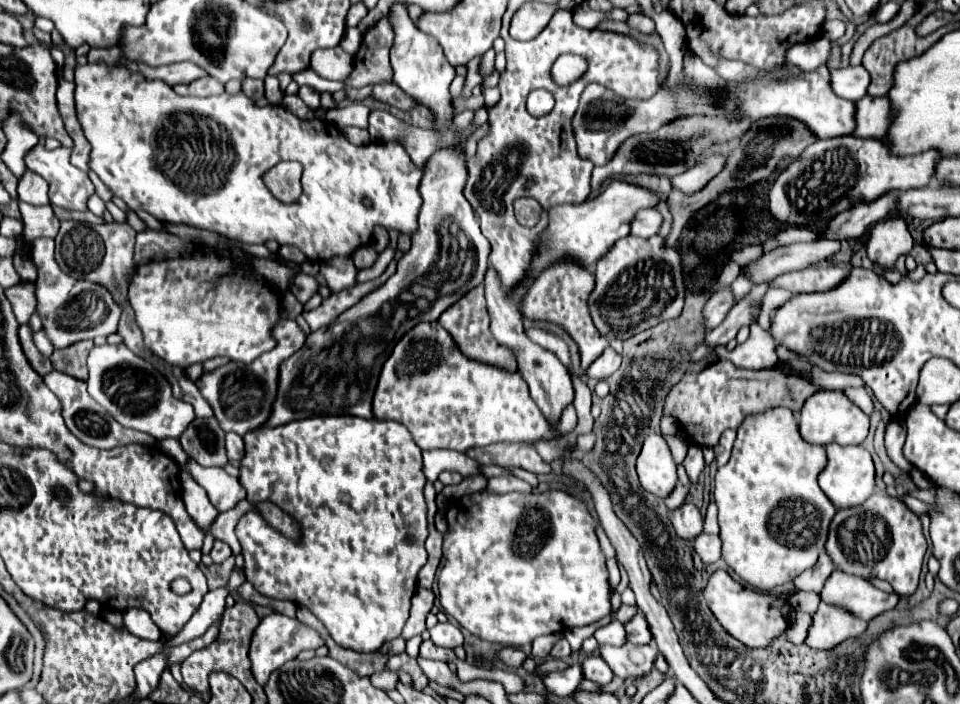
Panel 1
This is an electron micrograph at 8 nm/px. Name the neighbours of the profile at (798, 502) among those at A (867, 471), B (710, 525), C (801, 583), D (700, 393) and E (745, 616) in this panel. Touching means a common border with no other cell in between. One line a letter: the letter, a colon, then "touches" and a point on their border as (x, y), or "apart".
A: touches (819, 483)
B: touches (717, 516)
C: touches (811, 567)
D: touches (768, 410)
E: touches (756, 590)

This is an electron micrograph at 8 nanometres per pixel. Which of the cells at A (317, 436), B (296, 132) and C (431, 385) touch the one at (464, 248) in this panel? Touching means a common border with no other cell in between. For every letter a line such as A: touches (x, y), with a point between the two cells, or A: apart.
A: touches (321, 415)
B: touches (421, 203)
C: touches (387, 359)

